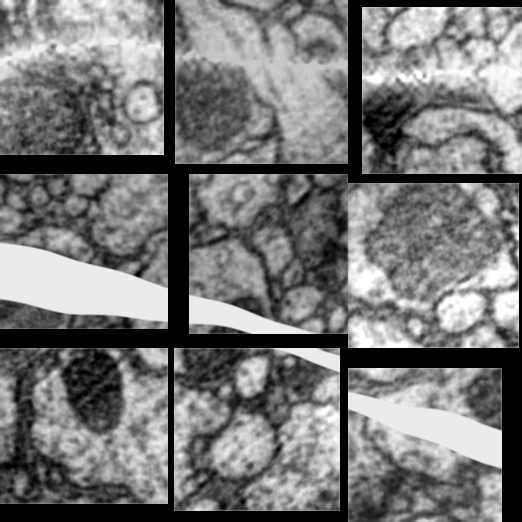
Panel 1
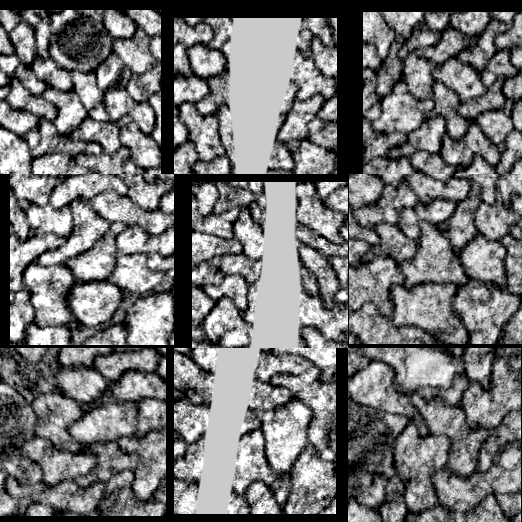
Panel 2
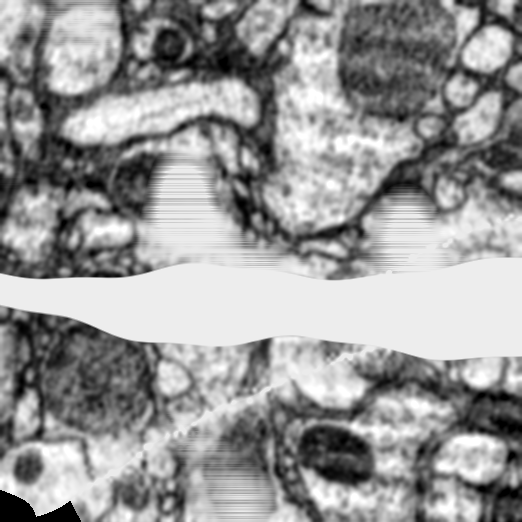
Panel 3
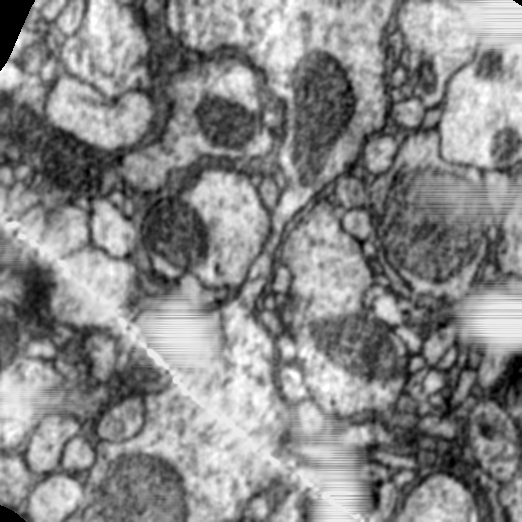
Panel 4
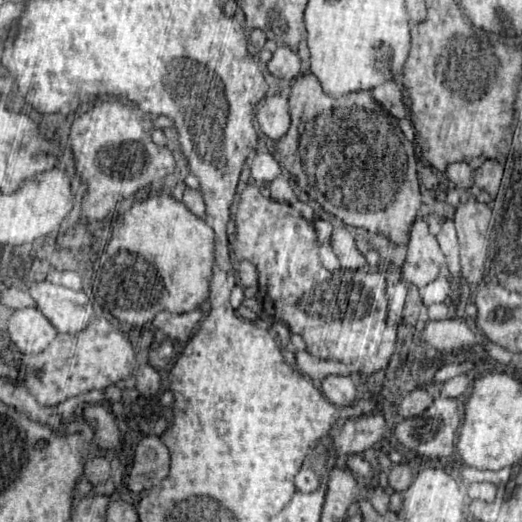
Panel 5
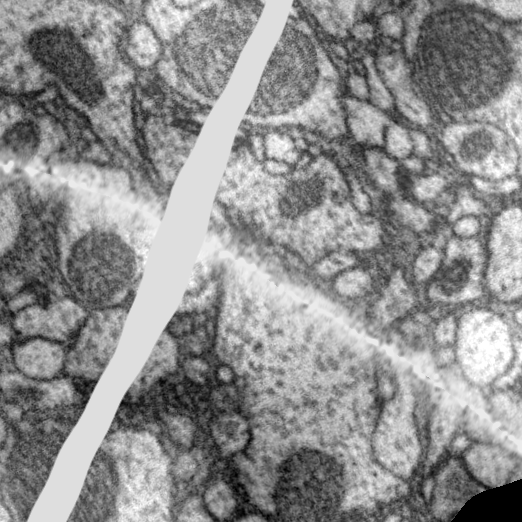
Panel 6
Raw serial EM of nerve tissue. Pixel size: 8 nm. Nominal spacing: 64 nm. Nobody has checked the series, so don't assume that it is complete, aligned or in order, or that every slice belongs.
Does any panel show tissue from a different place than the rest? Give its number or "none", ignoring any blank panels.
2

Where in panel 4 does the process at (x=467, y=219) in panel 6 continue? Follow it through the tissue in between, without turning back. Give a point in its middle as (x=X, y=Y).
(x=401, y=479)

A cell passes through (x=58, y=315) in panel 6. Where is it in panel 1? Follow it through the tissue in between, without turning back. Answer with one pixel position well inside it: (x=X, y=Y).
(x=252, y=374)

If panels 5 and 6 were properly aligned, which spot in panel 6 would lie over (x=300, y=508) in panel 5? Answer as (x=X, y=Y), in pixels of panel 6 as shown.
(x=393, y=417)

